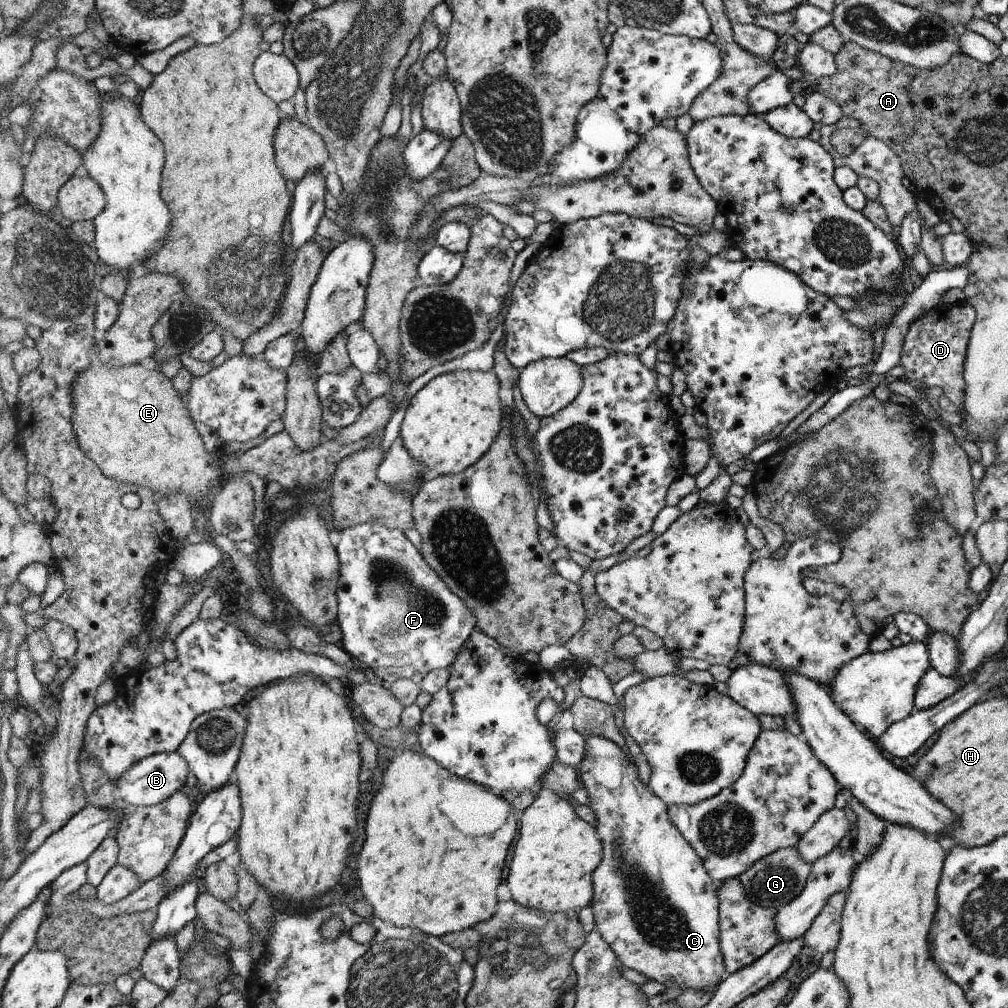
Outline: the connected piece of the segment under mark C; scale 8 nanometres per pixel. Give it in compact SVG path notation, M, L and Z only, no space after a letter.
M592 735L585 738L585 753L584 758L576 767L579 774L579 779L588 792L590 799L589 807L595 812L596 822L594 828L597 830L598 838L603 844L603 858L601 864L597 866L596 872L593 874L594 879L594 898L593 912L595 916L595 928L600 931L602 938L609 943L613 950L617 953L617 957L621 959L622 964L626 968L632 968L642 974L645 974L648 979L656 980L668 987L680 986L686 992L688 989L714 989L726 976L724 955L721 951L720 936L720 898L718 898L717 888L713 877L706 870L701 857L697 851L693 849L693 845L684 837L681 831L671 818L668 818L669 808L661 798L658 798L654 791L648 790L648 785L644 786L638 778L638 768L632 764L632 760L628 758L628 753L617 743L612 742L609 738Z

